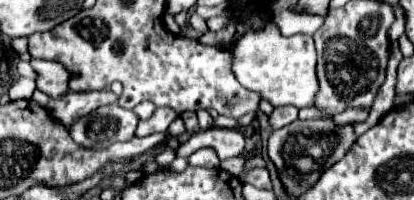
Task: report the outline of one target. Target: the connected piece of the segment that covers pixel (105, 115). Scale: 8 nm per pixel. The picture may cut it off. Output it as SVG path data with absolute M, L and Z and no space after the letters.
M106 104L92 114L74 122L70 136L84 148L108 148L116 142L126 142L134 136L138 126L136 114L120 108L118 104Z

